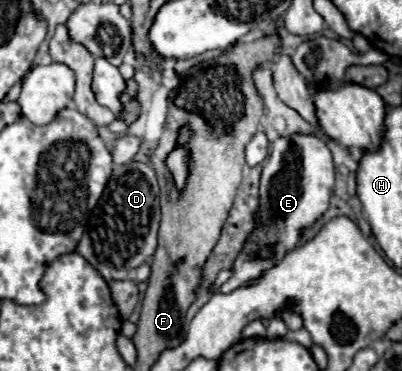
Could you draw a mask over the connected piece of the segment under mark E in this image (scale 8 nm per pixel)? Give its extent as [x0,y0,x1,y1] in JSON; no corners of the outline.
[220,135,334,293]

